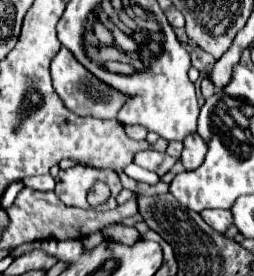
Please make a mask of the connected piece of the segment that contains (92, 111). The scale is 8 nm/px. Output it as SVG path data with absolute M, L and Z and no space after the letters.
M61 47L61 51L55 55L55 59L51 61L51 79L53 79L53 87L59 93L59 97L63 99L65 107L69 111L73 111L75 115L83 115L83 117L99 117L99 119L113 119L117 115L117 111L121 109L121 105L125 103L125 97L121 93L117 93L115 89L107 87L105 83L101 83L99 79L95 79L75 57L69 49Z

